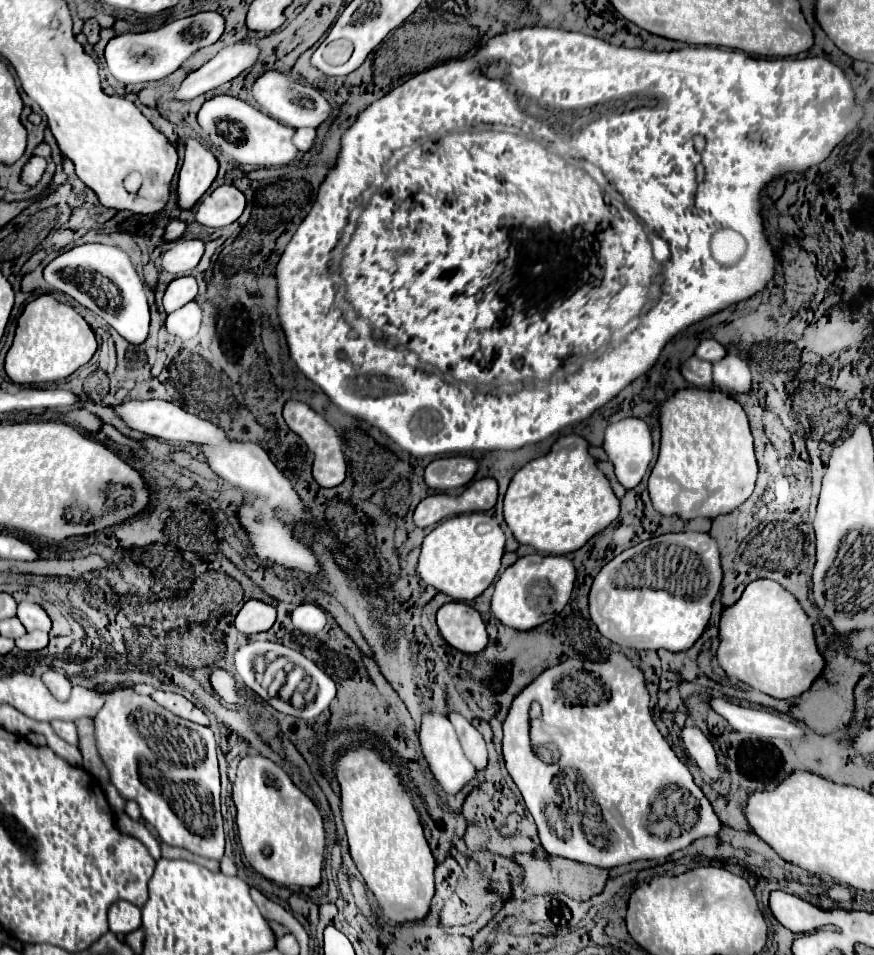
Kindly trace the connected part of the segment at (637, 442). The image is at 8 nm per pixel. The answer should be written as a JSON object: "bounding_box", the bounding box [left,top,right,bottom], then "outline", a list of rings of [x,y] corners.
{"bounding_box":[603,418,653,490],"outline":[[[623,418],[605,430],[603,450],[615,466],[617,480],[629,490],[647,472],[653,458],[653,438],[645,420]]]}

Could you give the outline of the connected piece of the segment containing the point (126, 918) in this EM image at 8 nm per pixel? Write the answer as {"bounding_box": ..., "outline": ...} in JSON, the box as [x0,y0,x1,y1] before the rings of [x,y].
{"bounding_box":[109,900,141,934],"outline":[[[125,900],[109,908],[109,930],[113,934],[129,934],[141,926],[141,910]]]}

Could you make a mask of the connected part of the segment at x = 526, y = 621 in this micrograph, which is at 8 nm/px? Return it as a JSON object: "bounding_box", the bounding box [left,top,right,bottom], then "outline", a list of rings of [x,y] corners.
{"bounding_box":[491,553,575,630],"outline":[[[538,553],[523,556],[495,582],[491,612],[509,628],[531,630],[565,608],[573,592],[573,582],[575,568],[567,556],[541,556]]]}

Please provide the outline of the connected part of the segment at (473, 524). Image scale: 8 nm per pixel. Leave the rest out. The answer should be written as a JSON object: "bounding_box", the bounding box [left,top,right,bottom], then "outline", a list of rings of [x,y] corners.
{"bounding_box":[417,512,505,600],"outline":[[[485,512],[453,516],[425,536],[417,572],[421,580],[433,586],[437,592],[447,594],[453,600],[473,600],[497,576],[503,548],[505,534],[493,516]]]}

